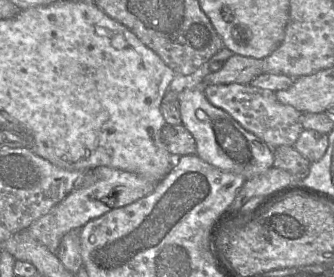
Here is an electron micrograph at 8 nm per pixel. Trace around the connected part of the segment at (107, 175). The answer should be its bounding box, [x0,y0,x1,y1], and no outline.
[27,166,156,254]

